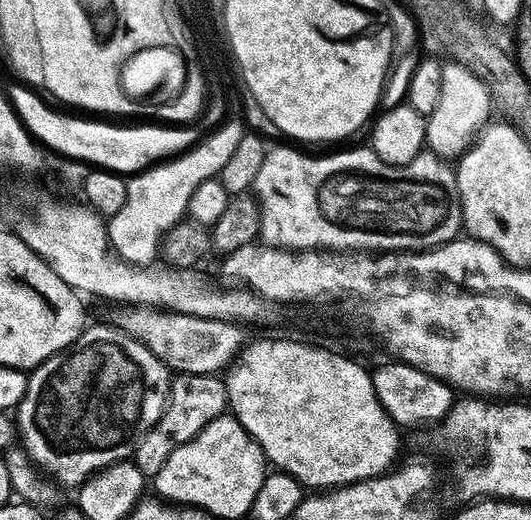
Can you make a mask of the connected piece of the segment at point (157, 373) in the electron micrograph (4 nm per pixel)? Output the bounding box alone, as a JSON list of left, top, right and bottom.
[16,324,172,488]

